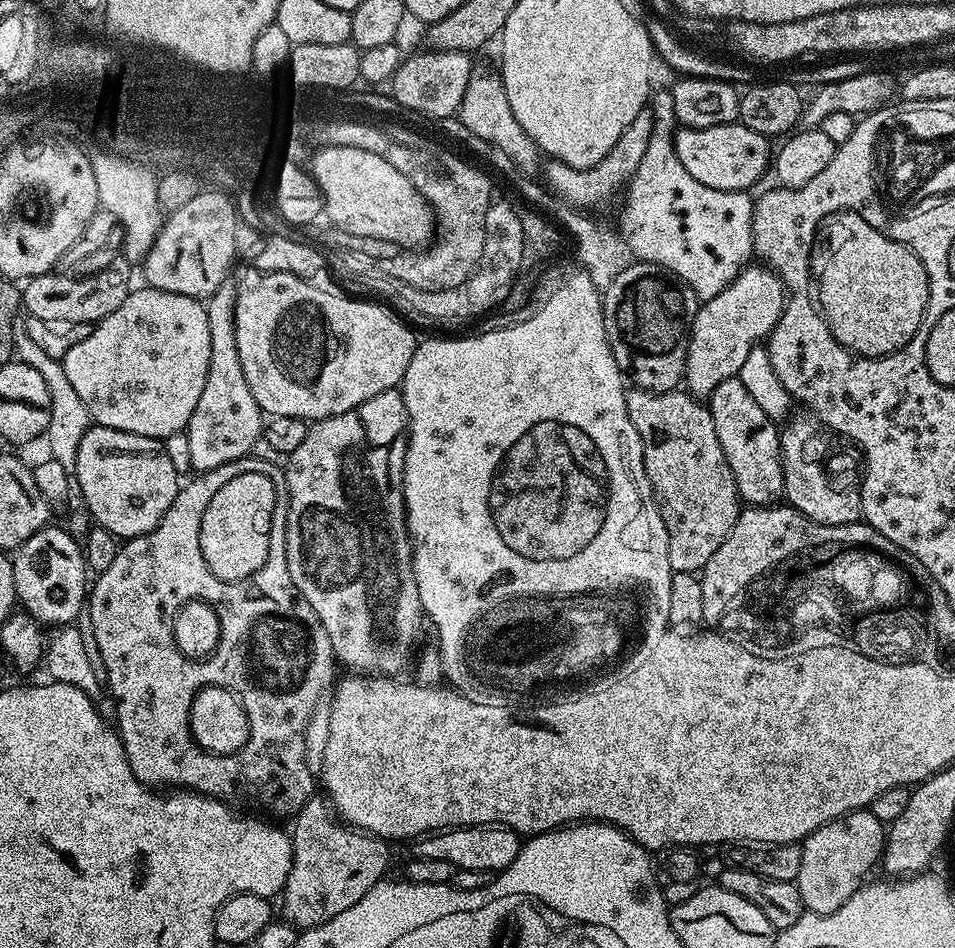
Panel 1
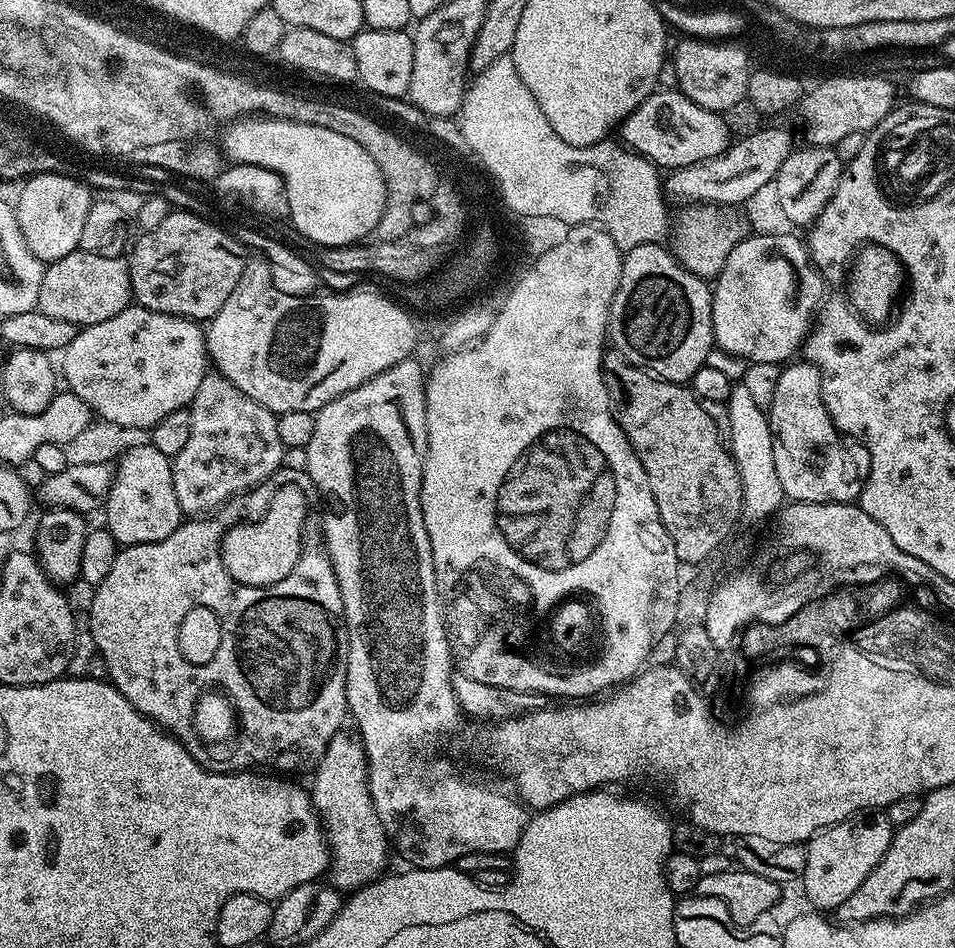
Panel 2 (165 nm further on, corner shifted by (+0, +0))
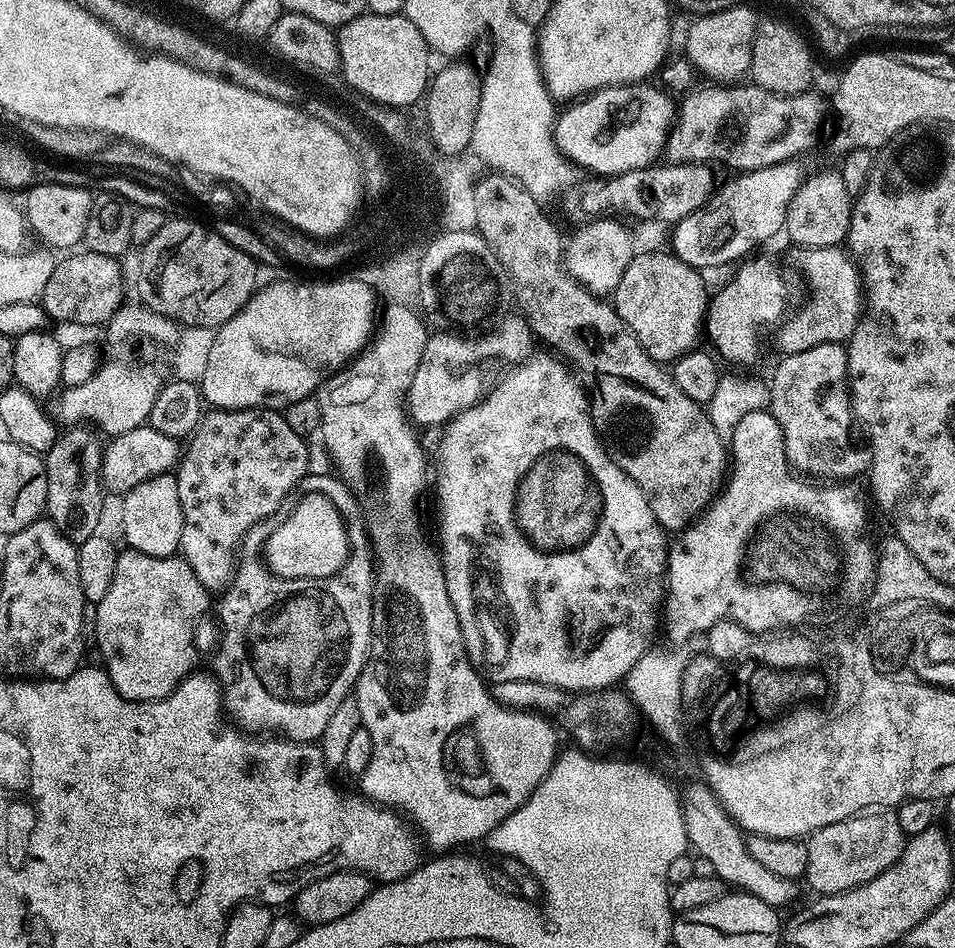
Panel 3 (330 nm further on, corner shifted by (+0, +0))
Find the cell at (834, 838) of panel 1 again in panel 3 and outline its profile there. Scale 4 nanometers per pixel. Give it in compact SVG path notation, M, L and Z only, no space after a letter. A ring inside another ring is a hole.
M869 810L842 822L822 826L807 837L808 865L804 876L820 896L833 896L854 890L882 874L902 854L906 837L892 810Z

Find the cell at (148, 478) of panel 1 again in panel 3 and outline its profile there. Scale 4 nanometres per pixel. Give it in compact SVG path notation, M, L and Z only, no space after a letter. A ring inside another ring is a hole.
M172 472L151 476L146 482L123 493L120 524L124 527L124 540L133 552L147 556L174 556L180 552L182 538L182 502L178 502L178 482Z

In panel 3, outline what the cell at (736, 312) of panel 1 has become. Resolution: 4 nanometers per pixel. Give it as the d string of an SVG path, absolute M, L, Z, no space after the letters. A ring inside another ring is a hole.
M843 247L806 248L799 254L801 256L797 258L796 264L808 283L808 301L801 306L800 312L794 313L792 317L789 315L779 325L781 328L776 336L776 344L784 356L798 354L814 346L847 341L862 315L860 274L851 255Z

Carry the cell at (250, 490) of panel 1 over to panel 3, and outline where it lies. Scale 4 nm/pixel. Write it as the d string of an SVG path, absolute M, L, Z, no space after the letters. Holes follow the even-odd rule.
M304 492L286 520L267 536L262 548L263 563L283 580L317 580L332 576L348 560L348 530L345 517L326 494Z

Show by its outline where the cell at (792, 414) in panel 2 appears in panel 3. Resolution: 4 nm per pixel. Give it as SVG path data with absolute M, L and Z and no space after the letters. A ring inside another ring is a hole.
M843 343L823 344L798 354L790 354L781 359L781 364L772 372L771 405L772 416L782 426L784 453L789 465L801 477L815 478L820 482L852 482L855 476L869 471L872 454L867 447L852 445L852 398L848 395L848 349Z

